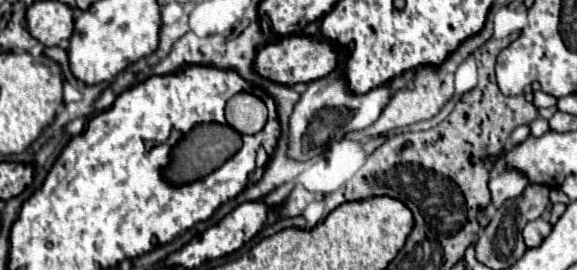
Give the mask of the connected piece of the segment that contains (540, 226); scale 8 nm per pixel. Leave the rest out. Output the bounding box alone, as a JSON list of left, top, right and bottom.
[523,217,551,247]

